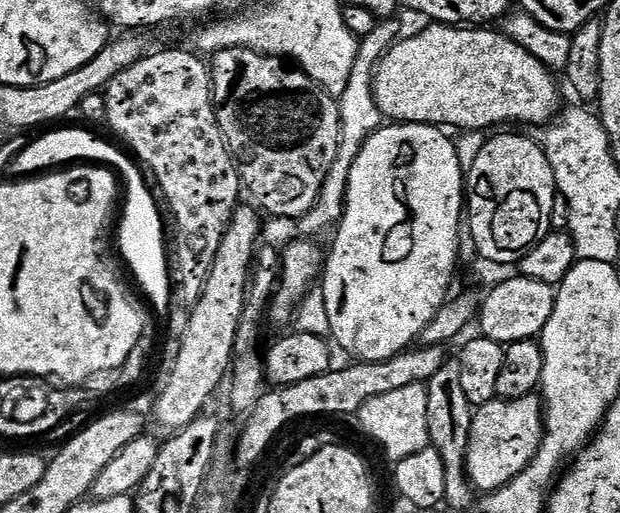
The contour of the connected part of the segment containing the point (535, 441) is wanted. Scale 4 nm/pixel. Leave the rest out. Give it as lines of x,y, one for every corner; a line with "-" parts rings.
539,394
518,401
494,398
475,408
470,429
468,476
480,493
501,491
534,461
544,440
544,405

